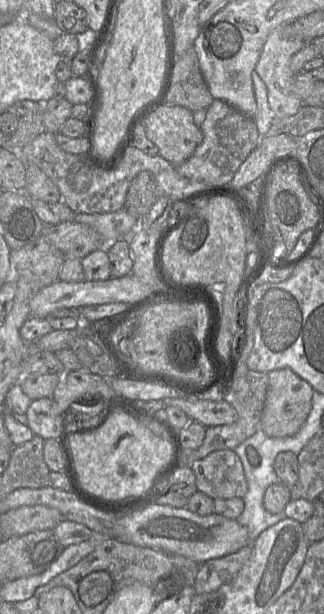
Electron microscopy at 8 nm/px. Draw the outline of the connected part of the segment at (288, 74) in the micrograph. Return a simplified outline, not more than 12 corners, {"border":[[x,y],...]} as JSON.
{"border":[[269,33],[254,69],[277,118],[303,106],[290,61],[306,42]]}

